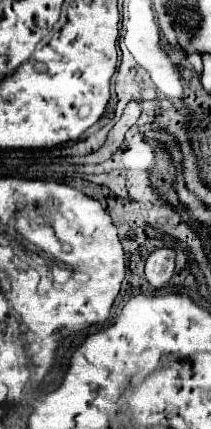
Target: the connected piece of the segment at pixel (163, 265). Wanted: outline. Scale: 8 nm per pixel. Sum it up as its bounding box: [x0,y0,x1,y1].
[146,248,176,288]

